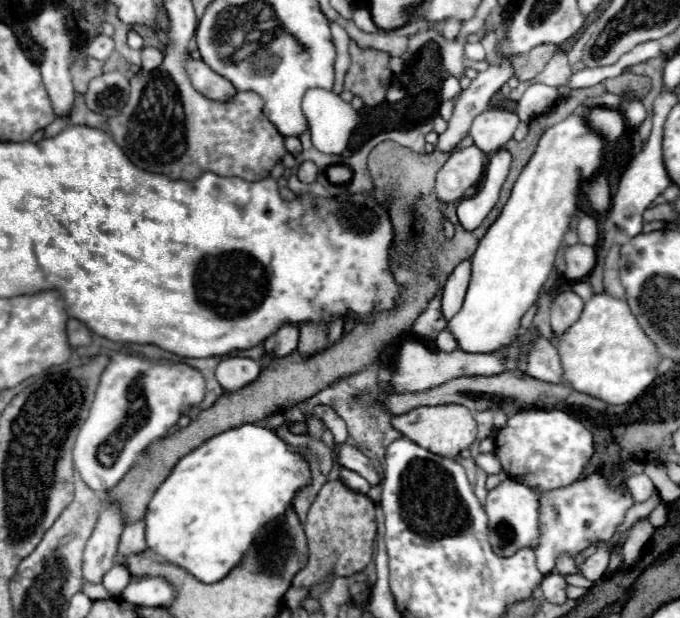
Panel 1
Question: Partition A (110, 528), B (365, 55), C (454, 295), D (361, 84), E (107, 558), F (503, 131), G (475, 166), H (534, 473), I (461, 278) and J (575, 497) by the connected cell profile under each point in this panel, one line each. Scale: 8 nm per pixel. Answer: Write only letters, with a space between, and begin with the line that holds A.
A E
B D
C I
F
G
H
J

